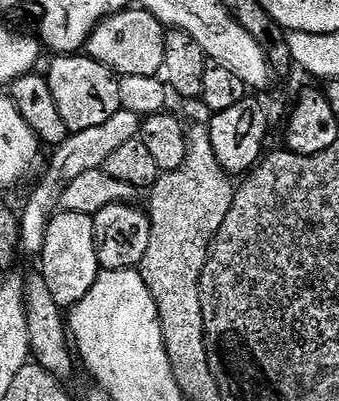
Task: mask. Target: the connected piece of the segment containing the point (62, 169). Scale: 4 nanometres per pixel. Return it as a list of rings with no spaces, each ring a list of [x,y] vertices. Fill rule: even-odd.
[[[120,109],[104,121],[102,125],[96,125],[94,129],[85,129],[68,134],[67,140],[50,152],[51,164],[42,172],[43,180],[31,191],[27,204],[23,207],[23,215],[18,216],[19,242],[24,252],[35,257],[42,256],[45,245],[45,231],[49,225],[53,212],[60,206],[63,190],[73,181],[75,177],[81,177],[81,173],[98,171],[103,162],[111,156],[125,141],[136,138],[141,126],[141,116],[137,113],[129,113]],[[55,207],[55,208],[54,208]]]

